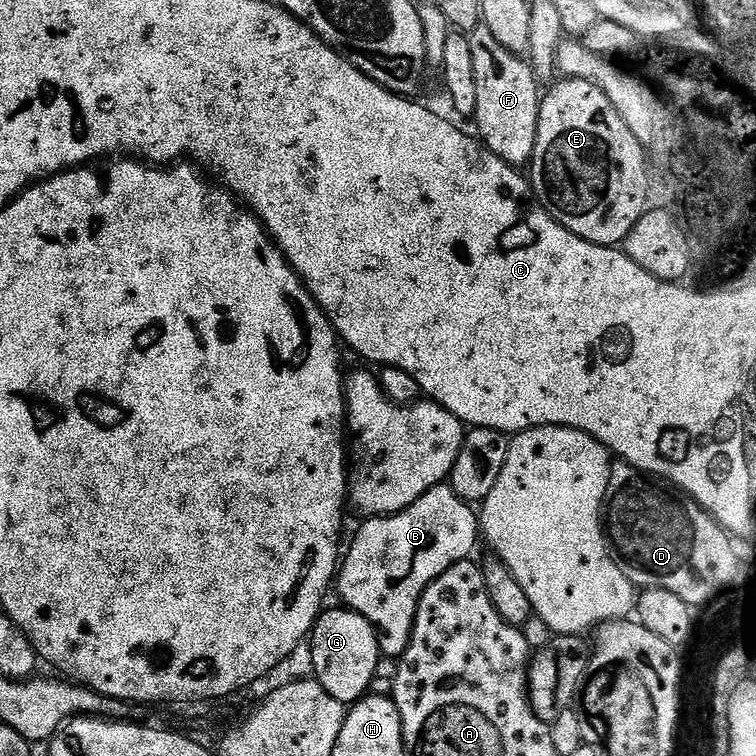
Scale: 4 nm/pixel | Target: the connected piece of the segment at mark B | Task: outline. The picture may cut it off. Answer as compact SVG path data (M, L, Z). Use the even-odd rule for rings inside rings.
M447 483L434 486L426 493L422 498L418 498L418 502L414 502L406 510L396 512L392 516L374 516L363 521L364 525L356 532L356 537L352 540L352 545L347 545L346 551L342 556L342 563L338 569L338 588L340 584L340 596L342 599L343 607L351 608L352 611L362 614L362 618L366 618L368 621L376 627L377 633L380 638L380 650L385 657L393 656L393 658L399 658L404 655L406 649L408 649L408 643L412 637L412 627L416 621L416 611L420 605L420 599L422 594L436 581L439 576L446 574L446 570L450 570L458 562L469 559L473 555L472 551L476 548L476 536L481 535L480 522L478 519L478 512L473 505L467 504L462 498L458 498L458 494L454 494L454 490Z

